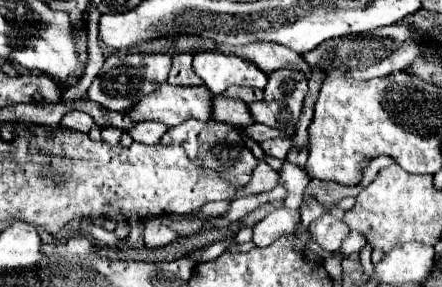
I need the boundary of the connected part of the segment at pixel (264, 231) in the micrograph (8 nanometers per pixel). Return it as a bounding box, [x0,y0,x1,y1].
[252,207,300,247]

